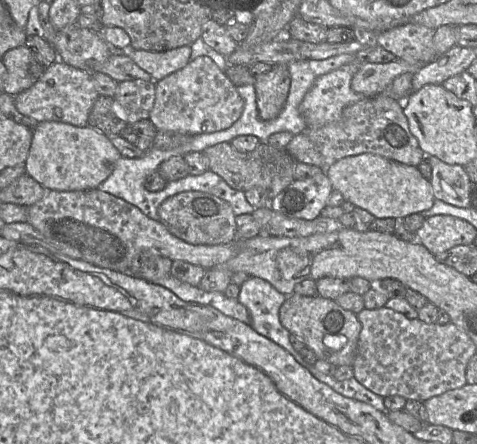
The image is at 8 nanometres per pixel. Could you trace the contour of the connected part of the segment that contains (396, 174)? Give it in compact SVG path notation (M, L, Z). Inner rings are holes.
M376 154L344 157L333 163L326 174L332 188L339 191L345 201L368 211L376 218L404 219L410 214L430 209L435 200L430 181L422 176L418 167Z

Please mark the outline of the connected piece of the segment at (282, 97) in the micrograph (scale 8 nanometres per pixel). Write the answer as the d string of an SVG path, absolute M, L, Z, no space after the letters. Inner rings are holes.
M275 64L268 72L255 77L256 103L259 116L262 120L272 120L279 116L283 110L291 84L291 75L288 64Z

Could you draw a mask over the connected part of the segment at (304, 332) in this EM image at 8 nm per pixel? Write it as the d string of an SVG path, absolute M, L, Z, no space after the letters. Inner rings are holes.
M289 295L280 307L281 324L291 335L301 339L320 360L334 366L352 365L362 325L355 313L343 309L335 300L316 296Z

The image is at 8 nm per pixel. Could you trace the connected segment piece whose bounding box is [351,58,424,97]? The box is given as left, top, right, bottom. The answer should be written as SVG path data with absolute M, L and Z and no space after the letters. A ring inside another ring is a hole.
M397 58L387 63L362 64L352 77L351 88L365 97L386 93L397 76L407 72L414 74L422 65Z

